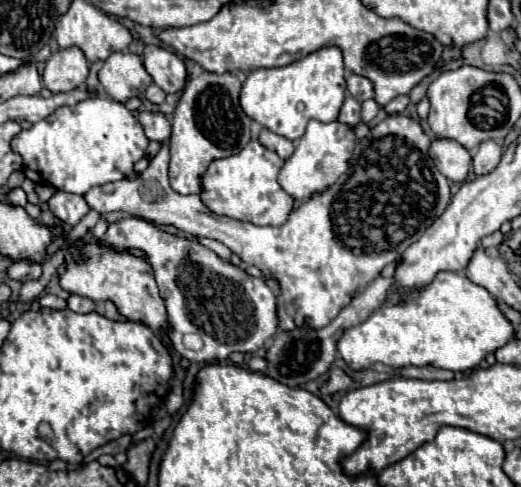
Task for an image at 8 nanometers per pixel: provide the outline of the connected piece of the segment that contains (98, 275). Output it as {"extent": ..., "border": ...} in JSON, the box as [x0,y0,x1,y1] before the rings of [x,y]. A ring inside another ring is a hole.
{"extent":[60,243,170,331],"border":[[[96,243],[88,245],[84,251],[88,255],[86,263],[78,265],[76,261],[72,261],[68,265],[66,273],[60,277],[60,285],[68,293],[84,295],[92,301],[110,299],[118,307],[120,315],[124,315],[126,319],[144,319],[144,323],[148,323],[148,327],[152,327],[152,331],[170,329],[166,303],[158,293],[158,285],[156,285],[150,263],[146,263],[144,259],[136,259],[128,253],[116,253],[116,251],[104,249]]]}

